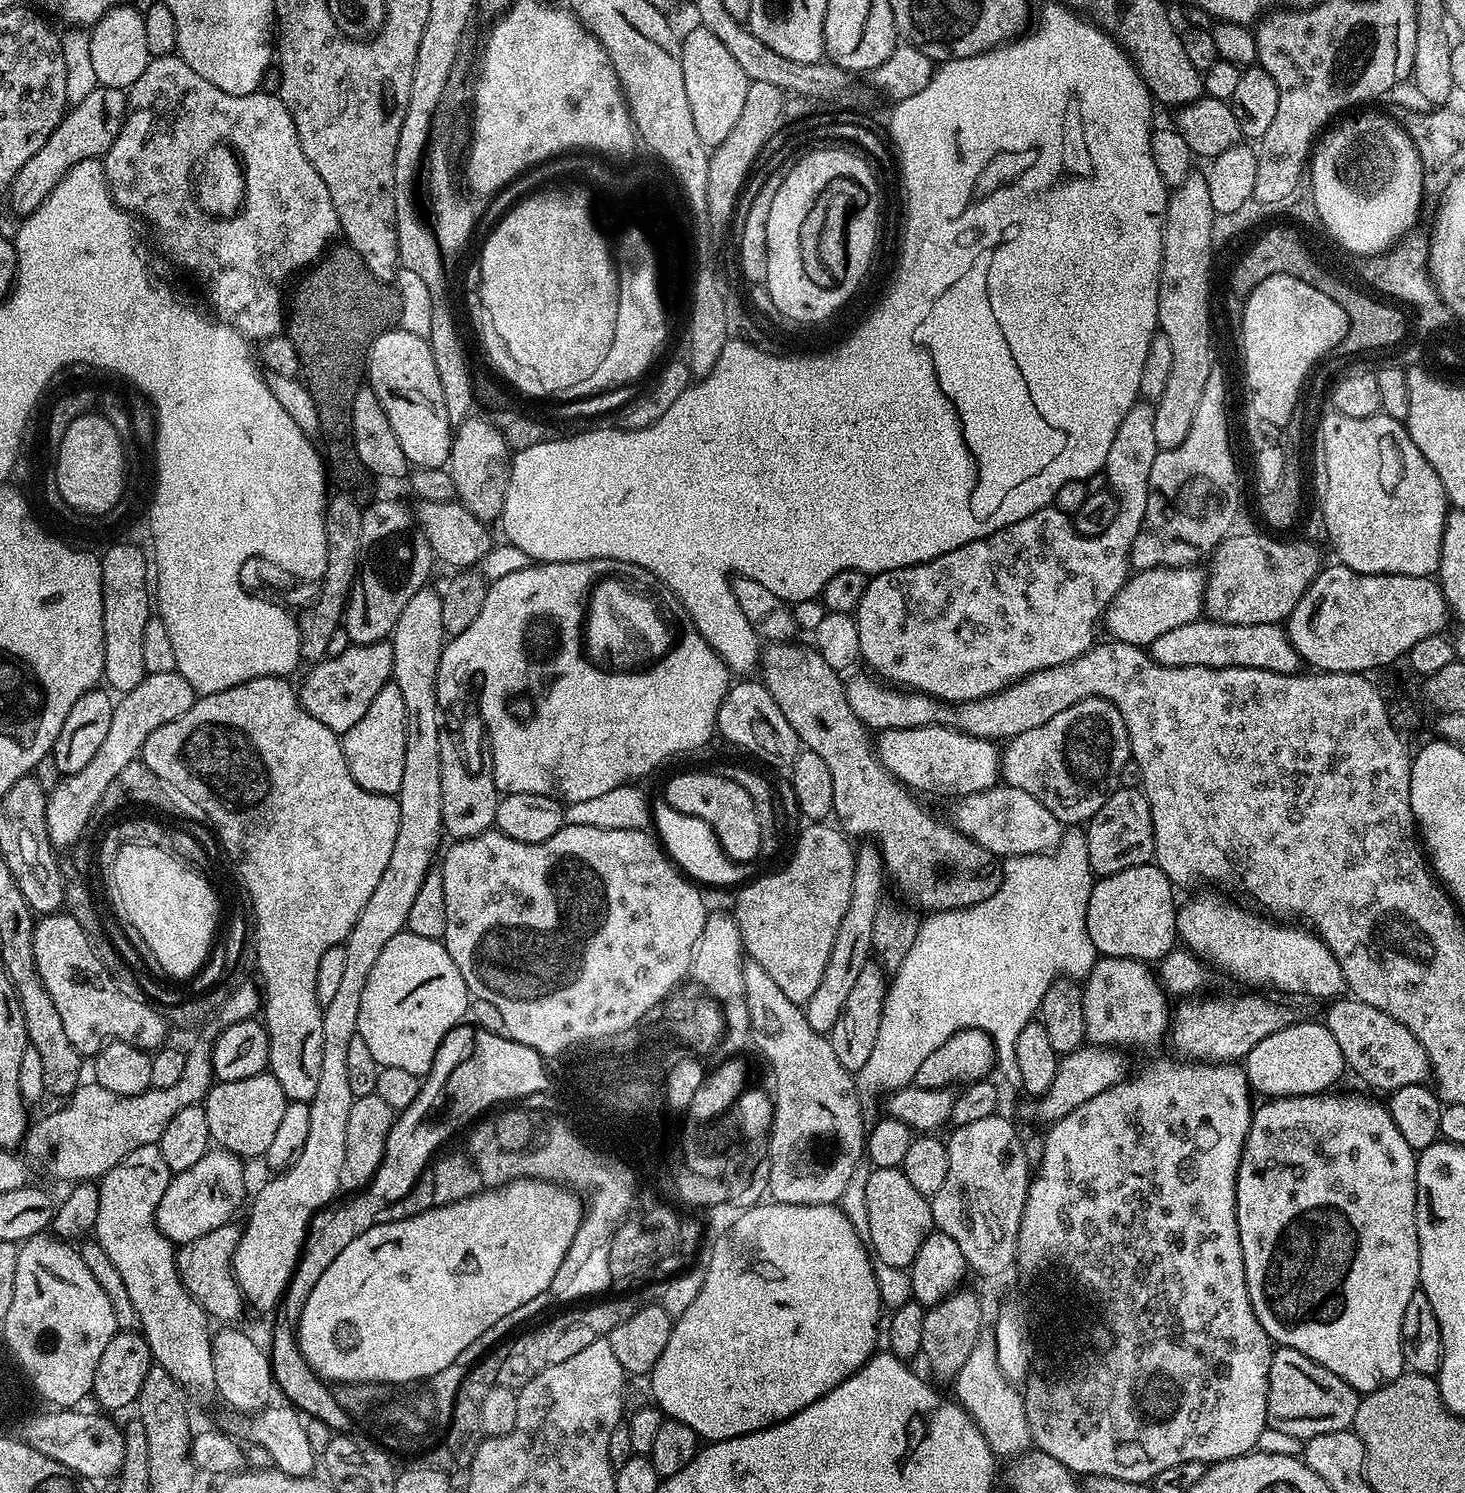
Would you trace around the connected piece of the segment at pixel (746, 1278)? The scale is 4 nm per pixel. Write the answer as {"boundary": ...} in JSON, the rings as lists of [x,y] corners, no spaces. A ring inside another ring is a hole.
{"boundary":[[[775,1202],[764,1203],[745,1207],[743,1209],[745,1212],[729,1226],[728,1233],[713,1246],[712,1257],[708,1260],[708,1266],[703,1269],[702,1290],[686,1311],[681,1316],[675,1317],[670,1342],[666,1342],[666,1350],[662,1350],[662,1358],[658,1358],[650,1373],[652,1379],[650,1396],[655,1407],[659,1408],[667,1419],[677,1420],[690,1426],[690,1430],[694,1430],[697,1437],[704,1439],[705,1436],[705,1441],[708,1442],[745,1436],[774,1426],[783,1420],[789,1420],[794,1414],[798,1414],[806,1406],[810,1406],[815,1400],[834,1390],[834,1386],[850,1379],[862,1365],[867,1364],[868,1359],[878,1348],[876,1335],[879,1332],[881,1335],[882,1332],[882,1320],[880,1324],[882,1305],[874,1260],[861,1233],[854,1230],[846,1213],[836,1204],[794,1206]]]}

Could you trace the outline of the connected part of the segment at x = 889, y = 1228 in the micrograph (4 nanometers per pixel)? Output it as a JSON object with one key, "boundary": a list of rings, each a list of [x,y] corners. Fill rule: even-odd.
{"boundary":[[[872,1168],[866,1182],[866,1211],[870,1217],[866,1240],[875,1259],[886,1266],[911,1269],[922,1242],[934,1231],[929,1197],[914,1190],[900,1168]]]}

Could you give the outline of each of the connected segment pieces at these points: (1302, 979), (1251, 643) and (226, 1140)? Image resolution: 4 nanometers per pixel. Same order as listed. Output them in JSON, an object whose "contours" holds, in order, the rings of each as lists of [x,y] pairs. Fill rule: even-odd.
{"contours":[[[[1200,890],[1193,900],[1188,900],[1179,905],[1176,913],[1176,935],[1179,943],[1187,951],[1199,956],[1205,964],[1213,969],[1221,968],[1228,976],[1241,980],[1244,984],[1253,984],[1253,989],[1277,988],[1280,992],[1301,992],[1304,996],[1313,996],[1316,1000],[1331,1002],[1337,997],[1343,997],[1346,992],[1342,966],[1334,958],[1334,954],[1326,946],[1326,942],[1316,935],[1315,931],[1304,928],[1285,926],[1272,918],[1265,918],[1257,914],[1251,907],[1243,908],[1235,904],[1227,895],[1216,890]]],[[[1207,618],[1186,622],[1186,626],[1177,626],[1176,629],[1162,634],[1162,638],[1154,638],[1150,646],[1150,655],[1162,666],[1171,668],[1261,668],[1290,674],[1297,671],[1302,664],[1299,654],[1288,641],[1287,631],[1280,624],[1238,626]]],[[[267,1070],[254,1074],[254,1078],[238,1078],[238,1082],[213,1083],[202,1101],[212,1144],[241,1158],[263,1158],[266,1150],[270,1150],[270,1142],[282,1122],[282,1113],[288,1103],[288,1095]]]]}

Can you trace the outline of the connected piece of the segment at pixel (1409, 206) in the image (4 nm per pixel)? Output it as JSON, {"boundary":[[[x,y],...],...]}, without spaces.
{"boundary":[[[1368,112],[1341,122],[1319,139],[1310,158],[1310,181],[1320,224],[1353,256],[1380,255],[1400,242],[1420,218],[1424,192],[1421,158],[1403,125],[1384,114]]]}

